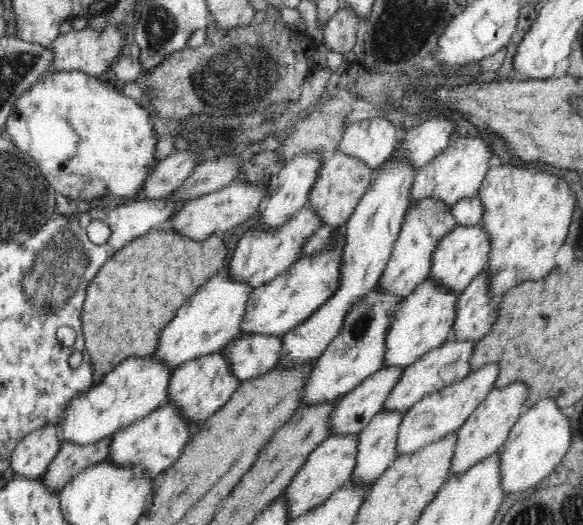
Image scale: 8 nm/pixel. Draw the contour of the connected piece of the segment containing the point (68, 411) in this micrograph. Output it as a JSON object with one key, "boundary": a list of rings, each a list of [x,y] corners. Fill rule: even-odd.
{"boundary":[[[149,357],[125,359],[62,409],[61,415],[53,423],[57,426],[57,437],[64,443],[87,446],[102,441],[119,429],[131,426],[160,406],[166,405],[171,373],[172,370],[162,366],[160,361],[151,361]]]}

